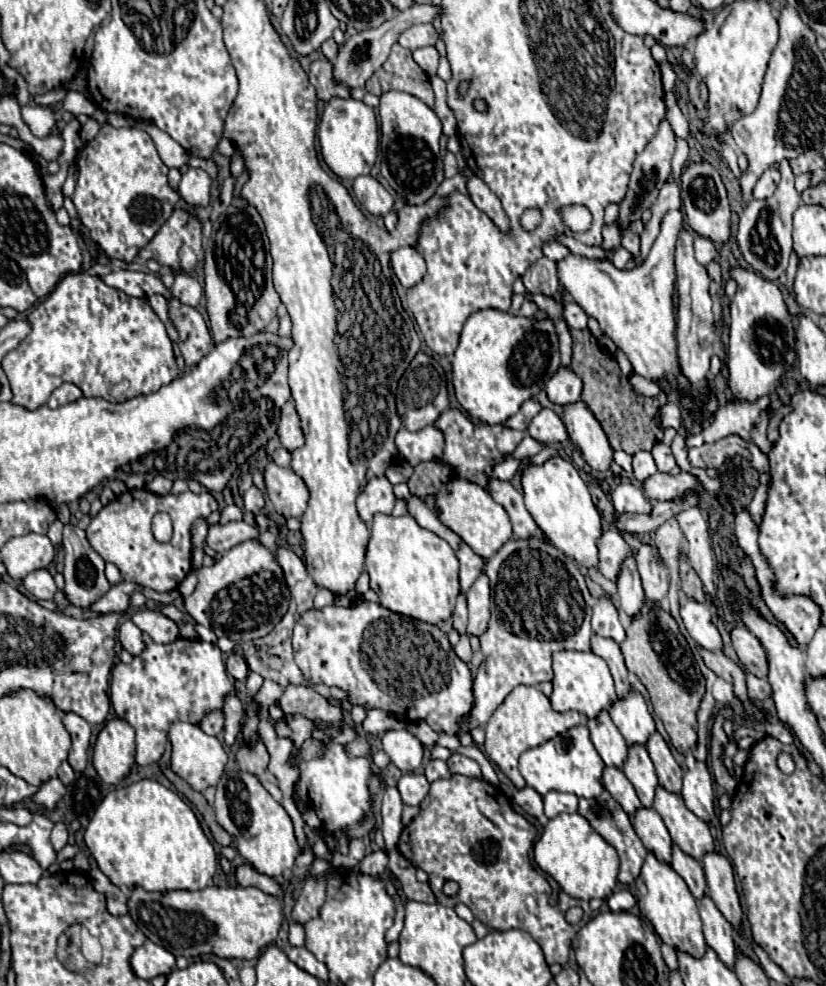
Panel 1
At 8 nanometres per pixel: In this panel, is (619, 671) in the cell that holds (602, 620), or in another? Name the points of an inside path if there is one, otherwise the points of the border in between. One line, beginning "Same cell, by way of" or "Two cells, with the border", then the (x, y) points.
Two cells, with the border (594, 632), (597, 633), (597, 635), (600, 635), (601, 637), (610, 637), (612, 640), (615, 640), (619, 644)

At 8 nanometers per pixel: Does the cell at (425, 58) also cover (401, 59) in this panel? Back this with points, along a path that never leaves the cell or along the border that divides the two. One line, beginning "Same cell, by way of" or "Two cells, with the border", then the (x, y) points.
Two cells, with the border (412, 52), (415, 63), (430, 77)

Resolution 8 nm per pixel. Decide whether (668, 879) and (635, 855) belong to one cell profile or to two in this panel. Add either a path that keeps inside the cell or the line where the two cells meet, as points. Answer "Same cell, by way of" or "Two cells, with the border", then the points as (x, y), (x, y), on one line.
Two cells, with the border (633, 887), (634, 882), (636, 882), (636, 880), (639, 878), (641, 867), (645, 862), (645, 857), (647, 856), (648, 852)

